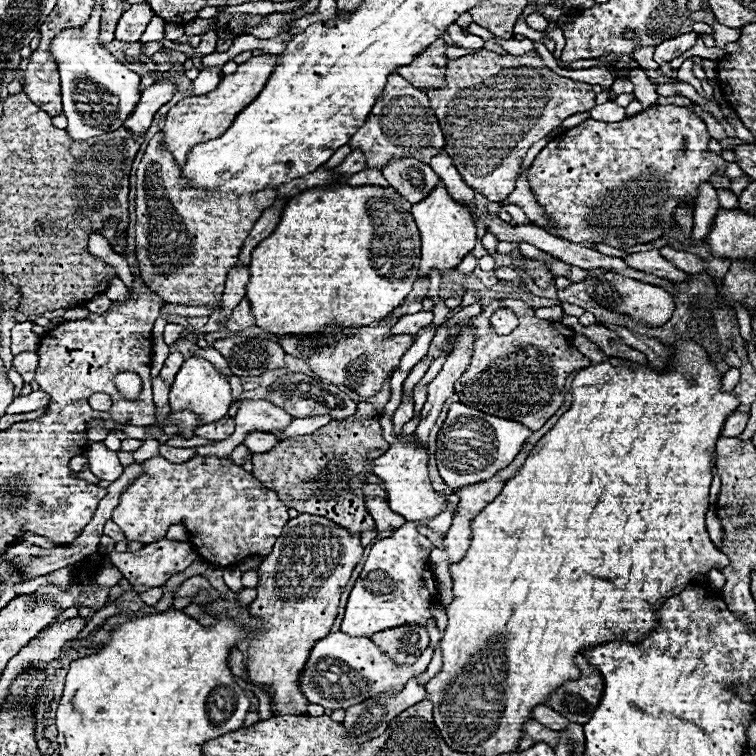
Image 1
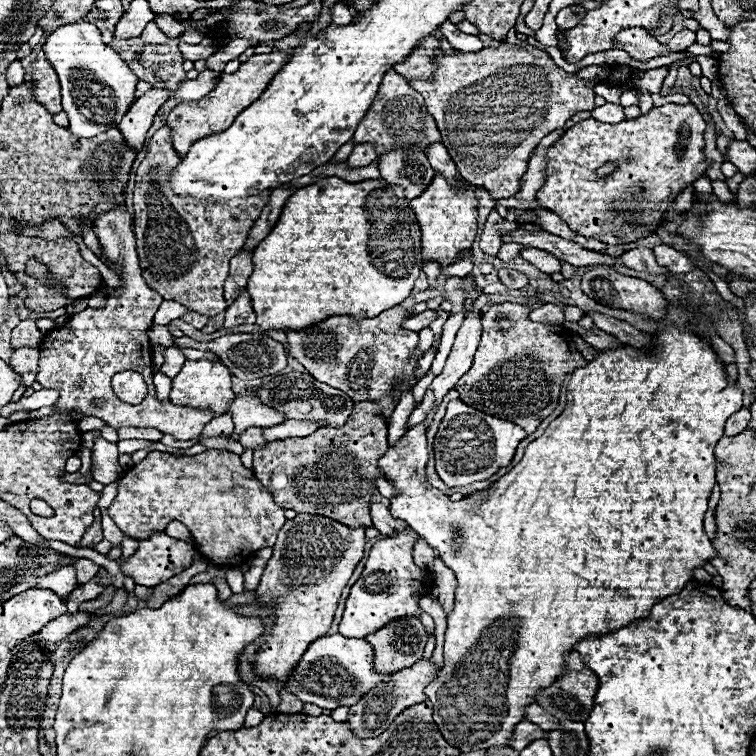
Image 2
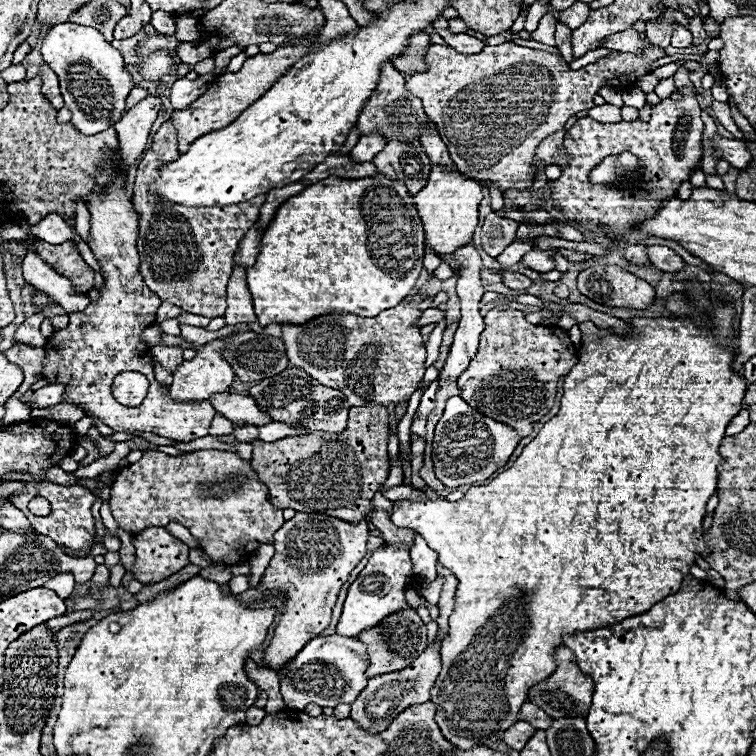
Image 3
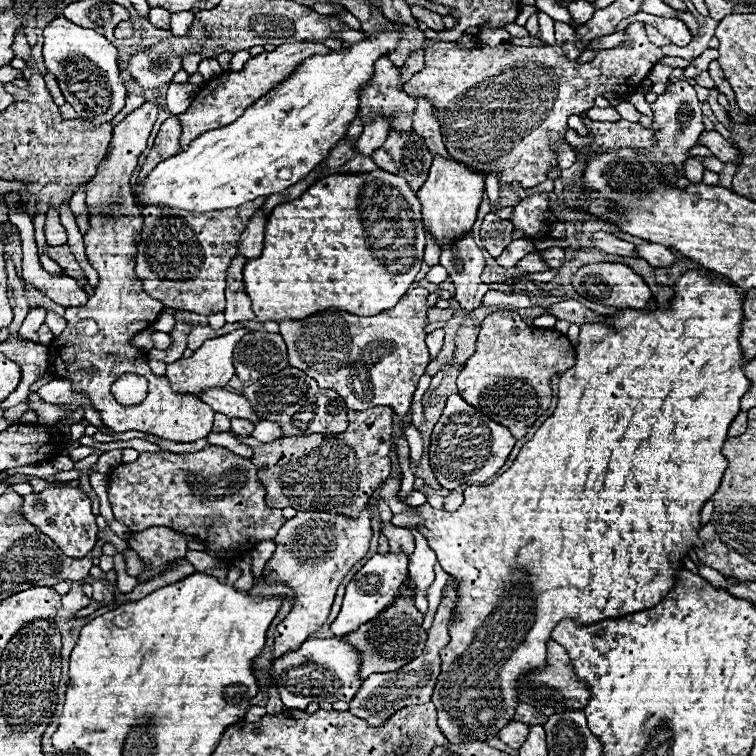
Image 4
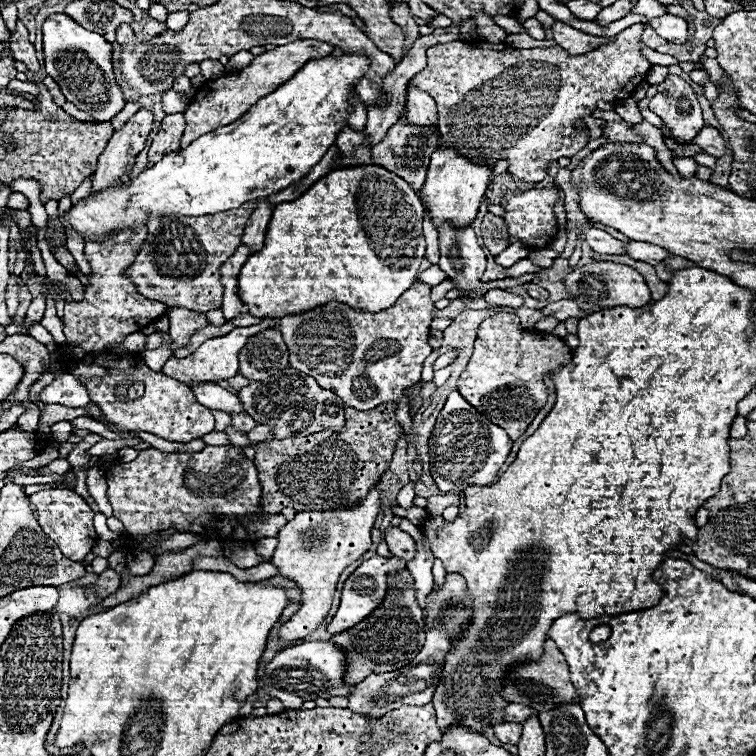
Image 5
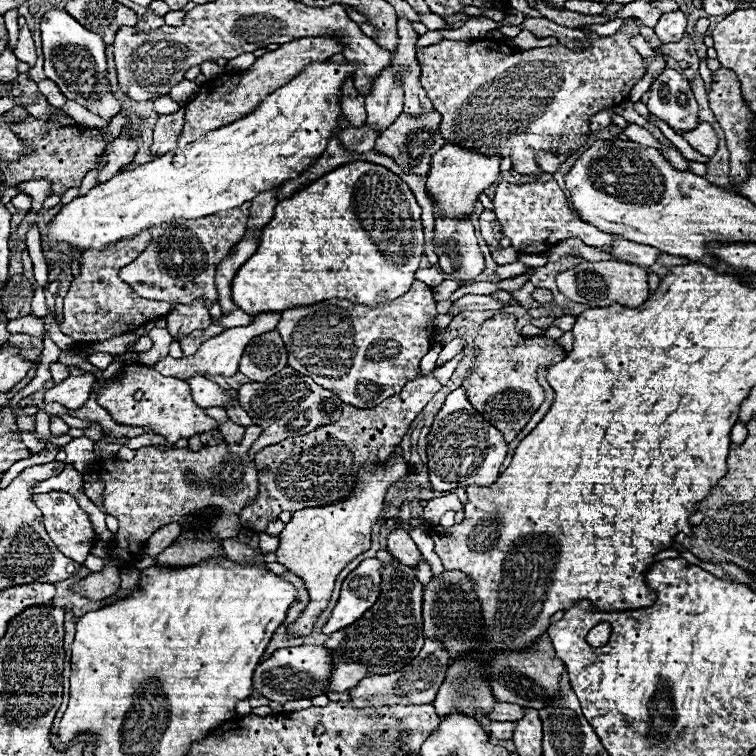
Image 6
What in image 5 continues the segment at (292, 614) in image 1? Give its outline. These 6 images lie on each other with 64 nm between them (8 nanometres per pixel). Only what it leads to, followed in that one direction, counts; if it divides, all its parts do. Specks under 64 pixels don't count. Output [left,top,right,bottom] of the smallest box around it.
[270,486,380,646]

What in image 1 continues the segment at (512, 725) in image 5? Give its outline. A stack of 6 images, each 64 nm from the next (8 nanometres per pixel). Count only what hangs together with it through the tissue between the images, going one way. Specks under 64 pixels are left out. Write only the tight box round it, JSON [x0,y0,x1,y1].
[518,720,558,750]

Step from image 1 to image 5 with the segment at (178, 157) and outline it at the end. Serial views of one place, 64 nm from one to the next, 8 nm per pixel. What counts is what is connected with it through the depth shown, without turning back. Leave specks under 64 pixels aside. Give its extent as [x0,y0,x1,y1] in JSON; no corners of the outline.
[180,40,334,148]

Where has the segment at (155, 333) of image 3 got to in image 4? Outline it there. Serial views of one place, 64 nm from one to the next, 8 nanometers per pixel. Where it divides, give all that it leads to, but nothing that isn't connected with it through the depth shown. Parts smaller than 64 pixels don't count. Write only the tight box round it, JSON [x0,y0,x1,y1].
[132,328,154,352]

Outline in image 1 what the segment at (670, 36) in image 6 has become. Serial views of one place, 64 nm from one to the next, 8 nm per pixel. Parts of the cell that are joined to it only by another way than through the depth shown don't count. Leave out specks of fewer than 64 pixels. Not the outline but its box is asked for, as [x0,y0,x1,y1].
[654,32,698,66]

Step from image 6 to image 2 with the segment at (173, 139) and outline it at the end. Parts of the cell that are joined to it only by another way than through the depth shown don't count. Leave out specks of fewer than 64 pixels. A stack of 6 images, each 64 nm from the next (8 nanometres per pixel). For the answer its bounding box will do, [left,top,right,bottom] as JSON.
[134,128,270,316]

